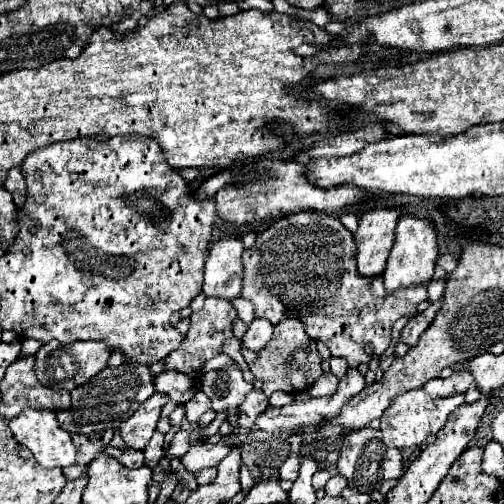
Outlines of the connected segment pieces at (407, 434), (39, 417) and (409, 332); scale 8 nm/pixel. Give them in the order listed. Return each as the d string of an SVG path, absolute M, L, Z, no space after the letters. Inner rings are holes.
M412 389L412 391L406 391L404 395L396 397L394 403L390 403L386 409L384 409L384 415L380 417L380 429L382 429L382 441L386 447L396 447L396 449L416 449L416 447L422 447L424 441L430 437L430 435L436 435L448 415L464 403L464 393L456 393L456 395L450 395L450 397L440 397L440 395L428 395L424 393L422 389Z
M24 409L8 427L16 443L28 447L42 467L74 465L76 447L70 441L70 433L58 425L50 409Z
M440 303L430 305L426 311L422 311L418 317L414 317L414 319L404 327L404 331L400 333L400 335L402 335L402 341L414 347L414 345L418 343L422 331L426 331L428 325L430 325L430 321L436 317L436 311L440 311Z

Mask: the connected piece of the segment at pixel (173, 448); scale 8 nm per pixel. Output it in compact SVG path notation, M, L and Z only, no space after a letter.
M181 430L174 435L170 447L168 450L168 453L166 454L166 457L169 460L172 460L173 458L179 458L183 457L189 450L189 444L192 440L191 437L191 431L189 430Z

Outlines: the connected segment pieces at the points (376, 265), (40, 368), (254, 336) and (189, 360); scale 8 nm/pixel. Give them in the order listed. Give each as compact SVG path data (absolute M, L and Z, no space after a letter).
M372 209L358 221L354 241L358 247L358 273L364 277L382 275L390 247L394 243L394 229L398 223L396 209Z
M50 341L36 353L36 377L46 387L72 391L74 387L86 383L98 371L102 371L110 355L112 351L108 351L108 345L102 341L74 341L70 345L64 345L60 341Z
M254 319L248 327L248 331L244 333L242 343L250 351L260 351L270 339L272 339L272 323L268 323L266 319Z
M206 299L204 307L190 315L190 329L186 331L182 345L164 359L166 369L176 369L176 371L186 373L190 379L196 379L200 375L200 367L204 365L204 361L222 353L222 343L232 337L232 319L234 317L236 317L236 309L232 307L230 301Z

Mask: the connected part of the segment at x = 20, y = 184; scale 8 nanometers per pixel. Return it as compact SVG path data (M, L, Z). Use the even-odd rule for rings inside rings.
M12 167L12 169L8 171L8 177L6 177L6 183L4 183L4 189L12 193L16 207L22 207L22 205L24 205L26 185L24 185L24 177L22 177L22 173L20 173L20 167Z

